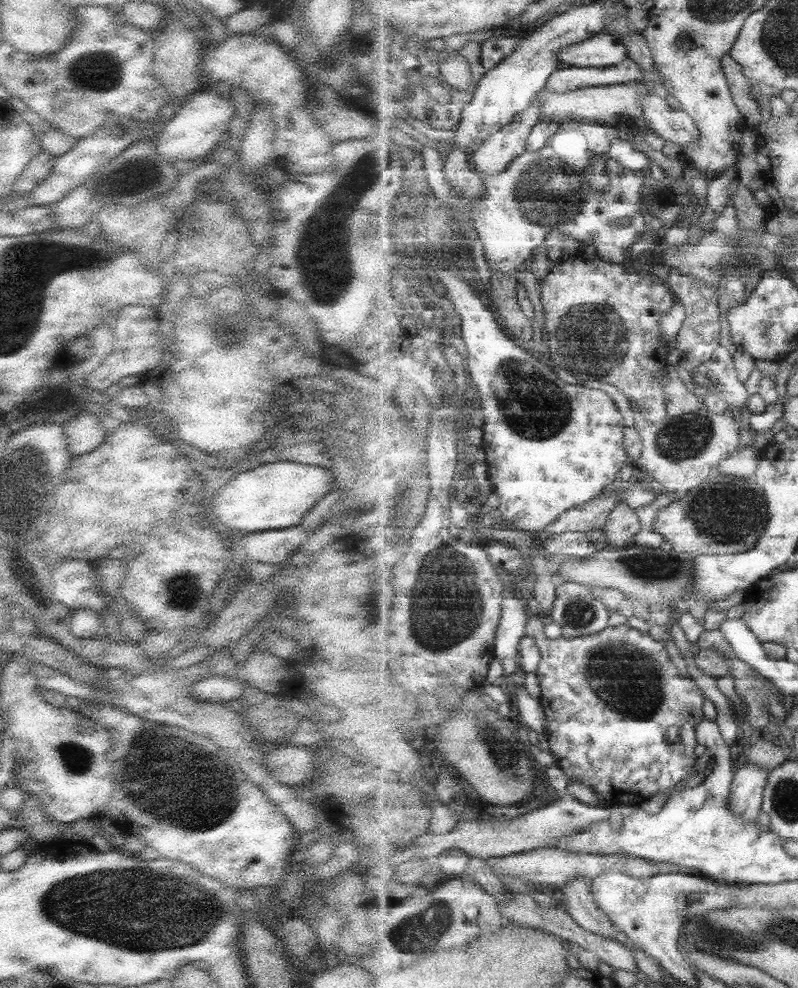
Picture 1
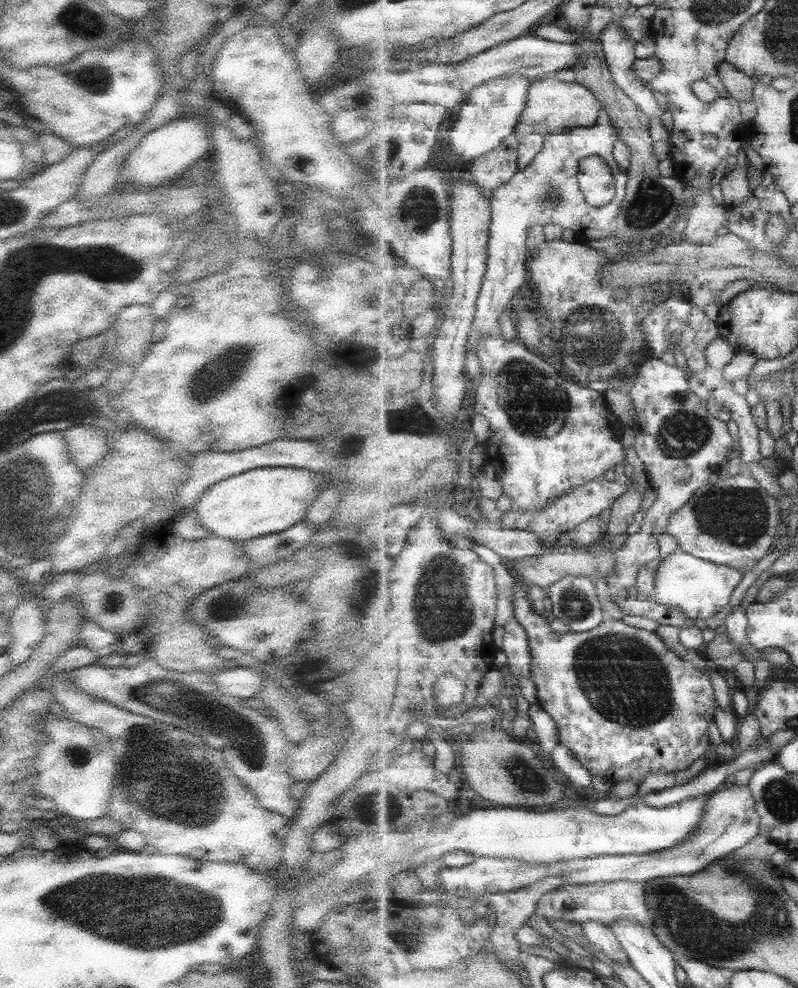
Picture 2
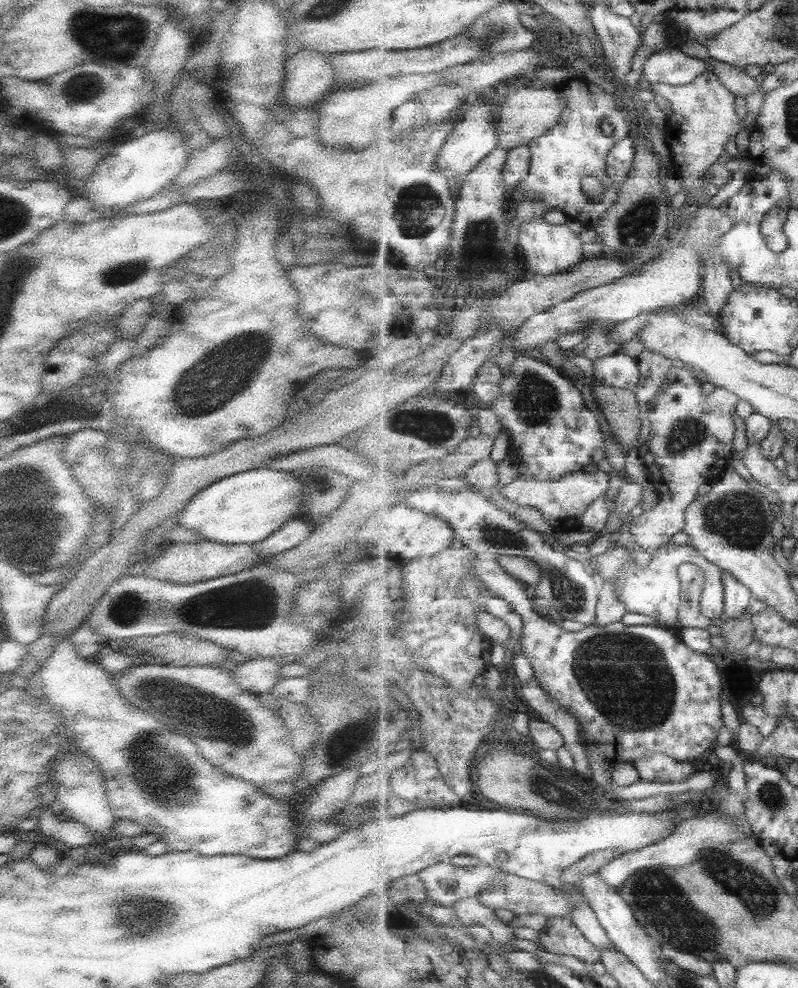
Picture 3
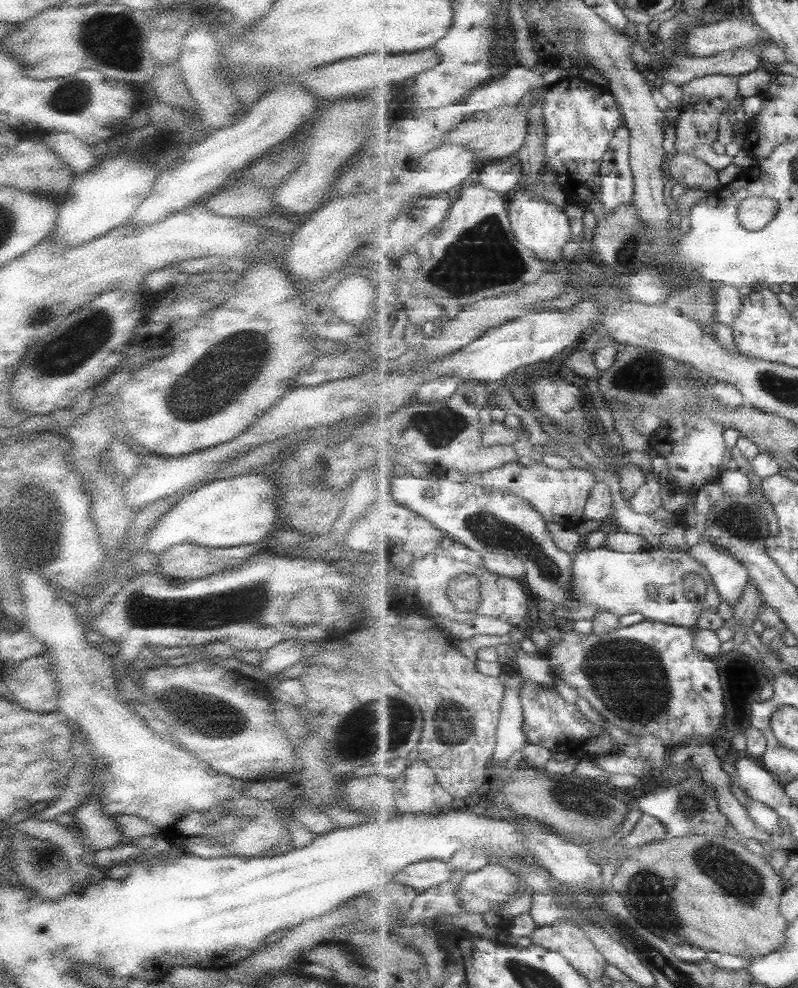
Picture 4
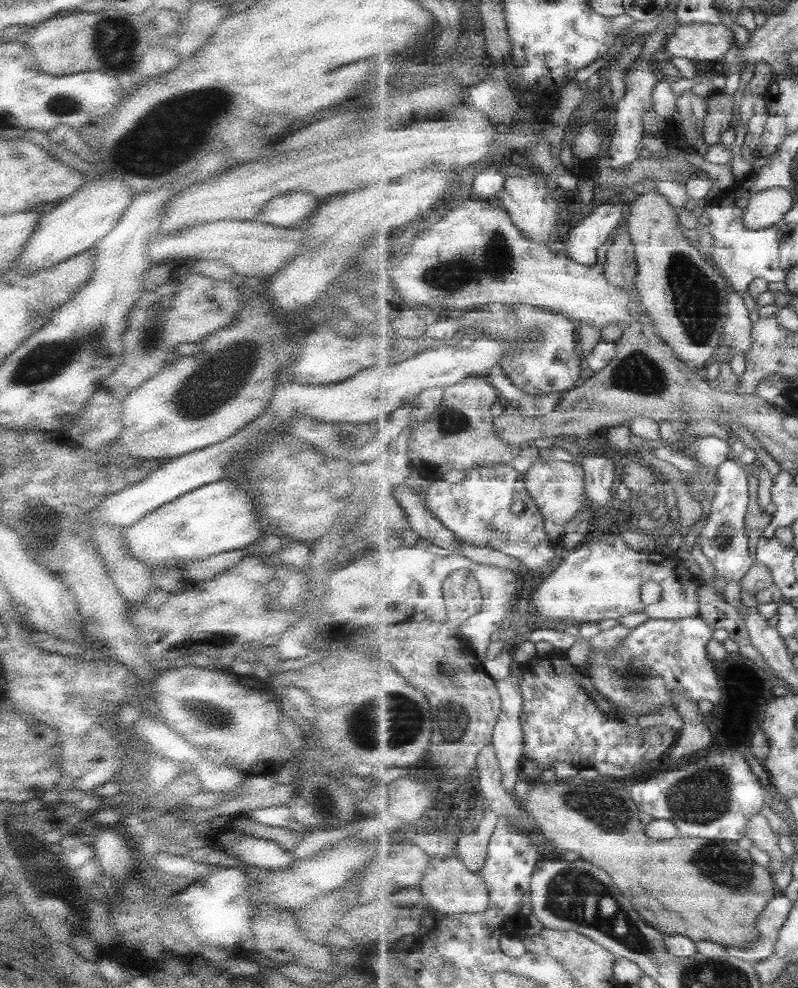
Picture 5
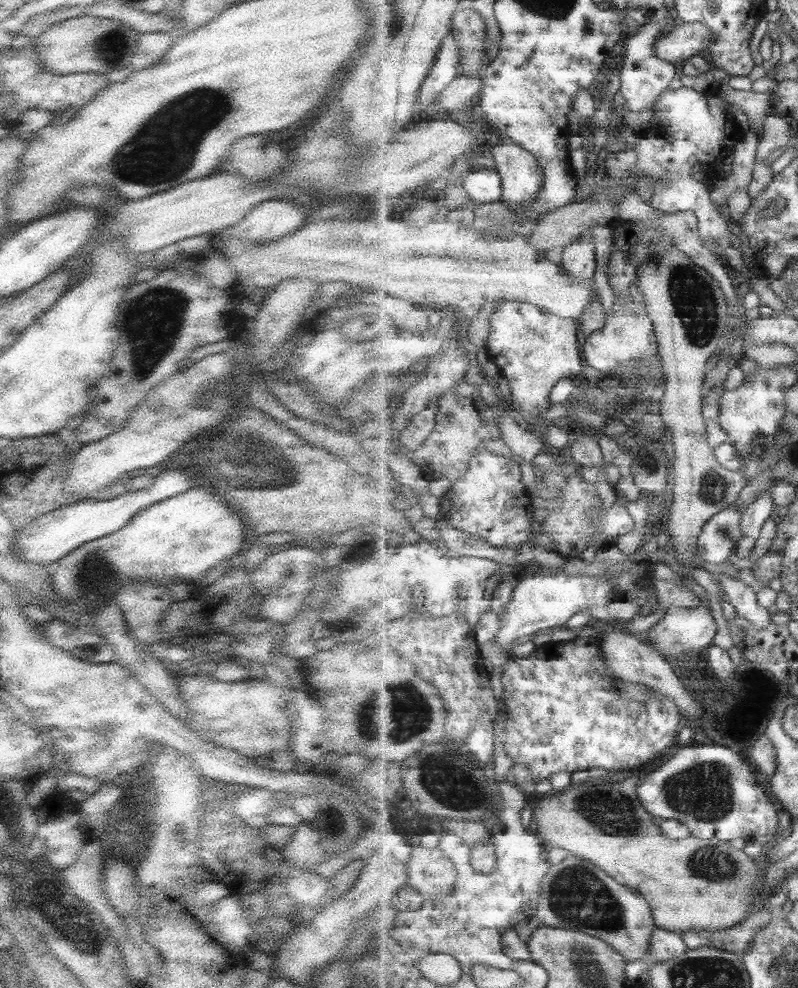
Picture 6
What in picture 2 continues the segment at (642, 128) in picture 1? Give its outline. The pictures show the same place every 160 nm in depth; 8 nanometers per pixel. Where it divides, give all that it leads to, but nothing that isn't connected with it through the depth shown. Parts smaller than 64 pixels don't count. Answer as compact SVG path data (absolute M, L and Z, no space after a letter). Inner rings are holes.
M555 76L533 82L528 94L527 108L514 134L521 138L531 133L552 135L577 127L592 127L598 123L604 104L586 86L570 81L558 80Z

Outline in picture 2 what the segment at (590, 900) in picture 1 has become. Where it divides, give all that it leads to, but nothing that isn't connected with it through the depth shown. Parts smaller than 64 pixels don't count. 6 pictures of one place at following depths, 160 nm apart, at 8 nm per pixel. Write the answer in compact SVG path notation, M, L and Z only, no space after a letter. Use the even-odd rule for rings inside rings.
M587 920L582 923L583 936L585 936L588 944L597 952L605 954L609 960L617 962L617 964L629 964L629 958L621 948L621 942L617 940L618 936L611 930L611 927L595 922L595 920Z

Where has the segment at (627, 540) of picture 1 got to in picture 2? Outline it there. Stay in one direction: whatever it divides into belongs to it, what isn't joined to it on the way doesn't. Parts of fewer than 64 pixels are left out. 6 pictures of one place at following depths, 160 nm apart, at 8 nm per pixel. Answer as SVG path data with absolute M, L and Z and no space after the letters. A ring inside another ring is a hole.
M638 486L637 490L629 490L615 502L611 508L606 538L626 534L631 523L641 518L643 513L641 502L643 502L642 486Z

